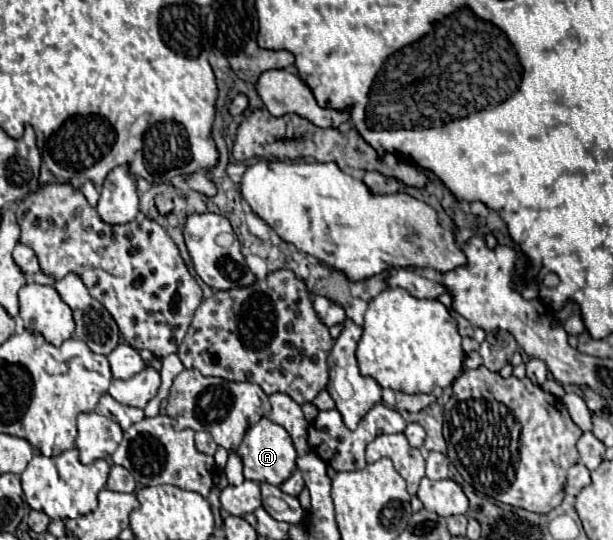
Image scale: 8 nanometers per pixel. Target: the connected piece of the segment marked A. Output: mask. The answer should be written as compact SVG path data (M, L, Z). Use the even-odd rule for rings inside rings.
M263 417L257 425L249 427L249 431L245 433L245 439L241 441L241 445L237 447L235 453L243 461L245 479L253 479L253 481L259 481L259 483L271 483L271 485L281 485L295 471L297 453L295 453L295 447L293 447L293 441L291 441L289 433L281 425L269 421L267 417Z

